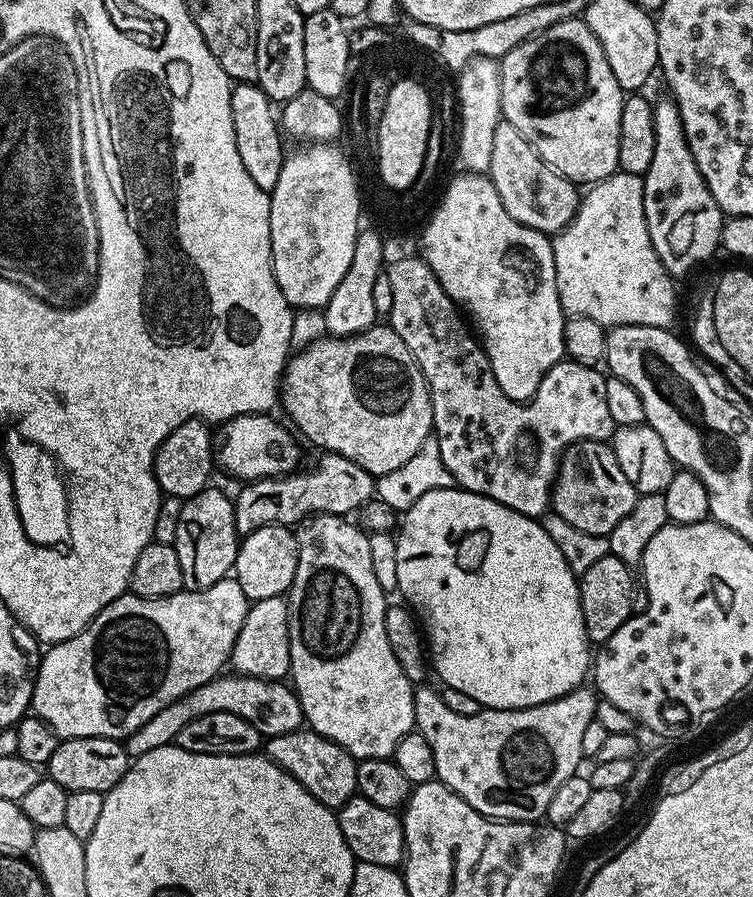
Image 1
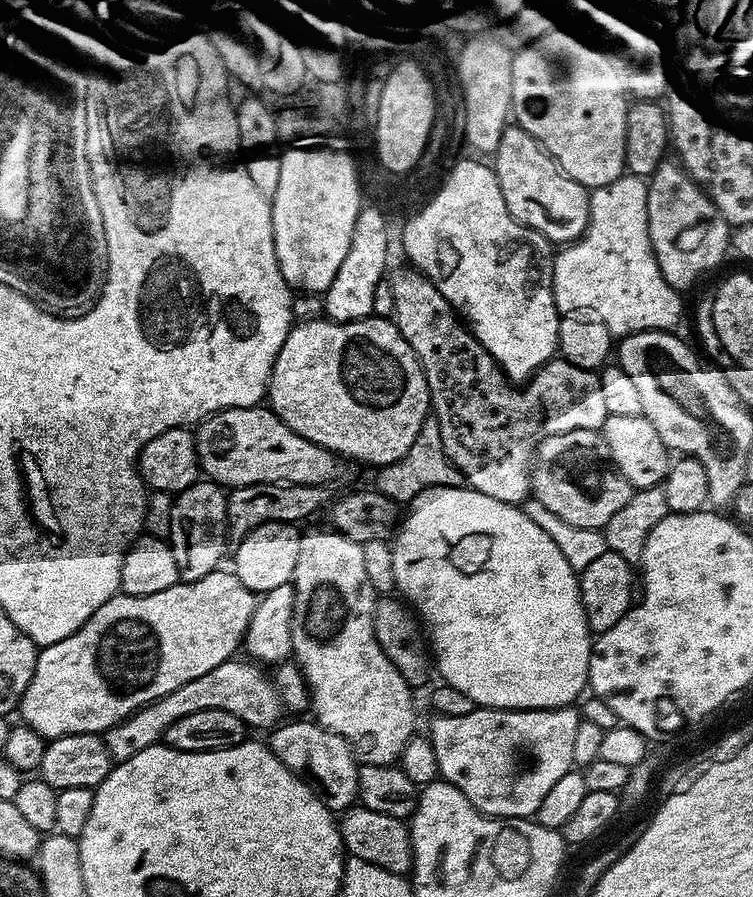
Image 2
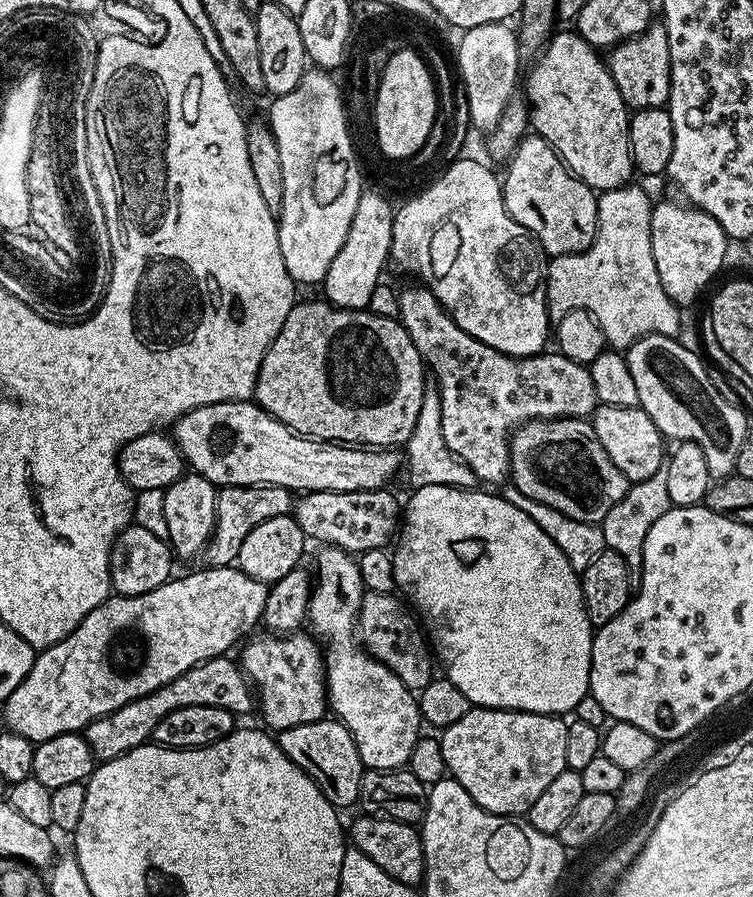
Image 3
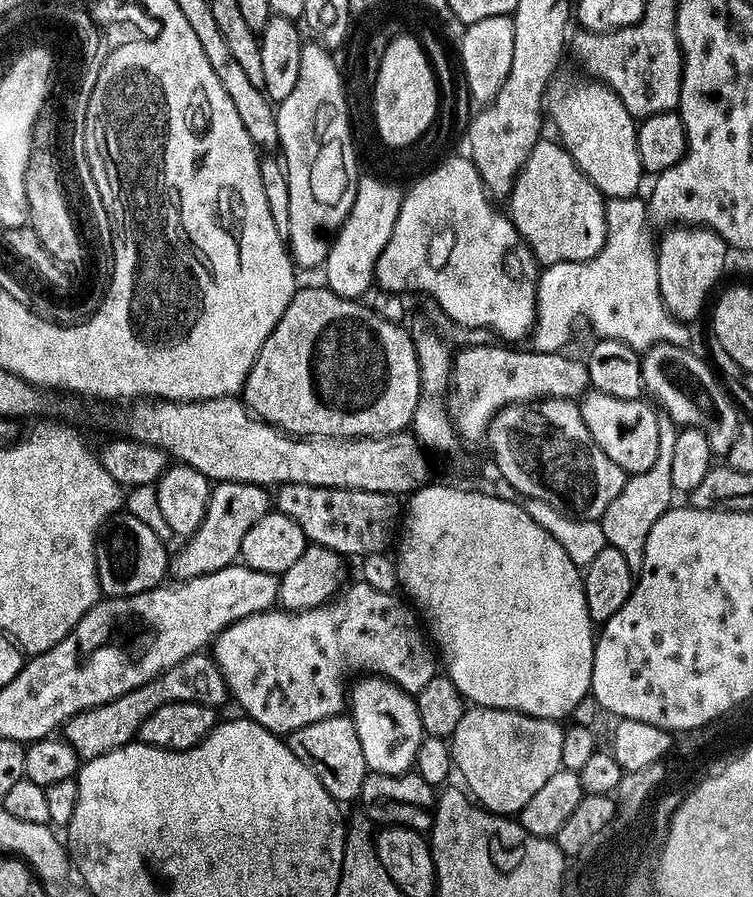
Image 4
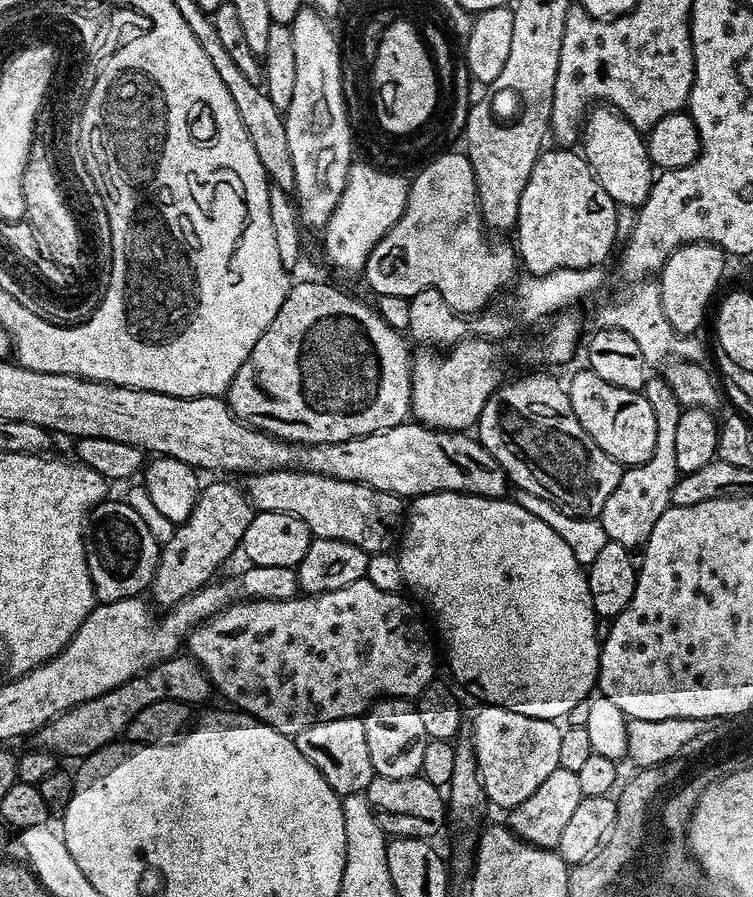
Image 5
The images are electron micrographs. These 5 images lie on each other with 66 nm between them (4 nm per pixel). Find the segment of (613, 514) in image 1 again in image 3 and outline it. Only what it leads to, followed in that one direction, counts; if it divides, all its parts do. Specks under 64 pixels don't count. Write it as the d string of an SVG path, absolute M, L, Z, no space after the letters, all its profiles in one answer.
M563 416L561 420L527 420L512 434L508 445L510 450L510 480L518 490L568 518L578 522L597 524L614 510L614 506L627 494L630 482L614 466L610 454L602 450L602 442L594 434L591 423L587 419L575 416Z

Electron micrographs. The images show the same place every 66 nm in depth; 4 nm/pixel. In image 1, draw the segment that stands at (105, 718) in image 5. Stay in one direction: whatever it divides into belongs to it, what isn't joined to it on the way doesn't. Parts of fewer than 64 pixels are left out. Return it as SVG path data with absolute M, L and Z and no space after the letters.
M239 674L228 675L215 676L210 682L170 702L164 710L158 710L158 714L154 714L144 726L138 726L138 730L126 737L129 757L150 754L150 750L158 750L158 746L173 743L182 726L186 726L186 722L194 722L194 718L202 718L202 714L238 714L238 718L246 718L246 722L250 722L250 726L254 726L254 730L258 730L264 738L301 731L305 723L304 711L300 699L287 683Z

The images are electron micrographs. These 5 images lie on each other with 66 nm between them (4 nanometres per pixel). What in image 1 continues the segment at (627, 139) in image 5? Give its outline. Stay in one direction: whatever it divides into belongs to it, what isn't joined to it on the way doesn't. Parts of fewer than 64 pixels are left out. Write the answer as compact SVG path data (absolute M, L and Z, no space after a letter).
M577 18L558 22L550 30L542 30L534 38L514 46L510 54L499 61L502 78L502 116L513 124L534 146L538 155L556 172L560 172L577 186L591 186L619 169L618 134L622 126L622 106L626 94L610 70L610 62L594 34Z

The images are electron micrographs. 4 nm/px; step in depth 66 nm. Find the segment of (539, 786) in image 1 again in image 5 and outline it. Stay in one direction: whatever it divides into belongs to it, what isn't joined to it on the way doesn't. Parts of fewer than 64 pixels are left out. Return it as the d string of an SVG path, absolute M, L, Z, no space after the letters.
M484 704L472 720L470 739L476 752L478 774L485 797L491 803L493 800L498 807L504 808L503 810L510 810L526 802L526 798L530 798L530 794L534 794L534 790L538 790L538 786L542 786L542 782L546 782L546 778L550 778L550 774L554 774L554 770L560 767L558 754L562 750L562 728L555 720L530 718L526 714L518 714L497 704Z

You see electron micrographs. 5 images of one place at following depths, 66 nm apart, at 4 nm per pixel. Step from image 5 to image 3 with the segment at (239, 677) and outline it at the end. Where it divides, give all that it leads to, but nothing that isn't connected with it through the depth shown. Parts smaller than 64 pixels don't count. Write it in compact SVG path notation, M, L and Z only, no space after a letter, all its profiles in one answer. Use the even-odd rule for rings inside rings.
M368 592L365 595L360 607L358 639L375 660L381 660L391 672L398 674L405 686L419 690L434 679L434 652L426 639L421 621L409 611L403 599L400 601L395 600L396 598L392 594L377 592ZM301 634L263 635L253 635L239 649L241 652L240 656L238 655L238 663L254 689L254 696L258 701L258 712L260 708L265 722L269 724L267 727L279 730L306 726L306 722L318 722L325 719L330 705L326 657L321 645L308 634L305 636L300 636Z

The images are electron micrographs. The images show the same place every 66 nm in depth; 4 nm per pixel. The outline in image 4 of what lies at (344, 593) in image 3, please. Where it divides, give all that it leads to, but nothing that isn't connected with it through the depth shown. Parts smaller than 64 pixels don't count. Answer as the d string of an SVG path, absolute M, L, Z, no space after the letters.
M361 675L350 688L350 715L354 730L358 730L358 742L362 742L362 758L366 758L369 772L402 774L413 771L418 746L422 746L425 738L413 693L404 692L382 676Z

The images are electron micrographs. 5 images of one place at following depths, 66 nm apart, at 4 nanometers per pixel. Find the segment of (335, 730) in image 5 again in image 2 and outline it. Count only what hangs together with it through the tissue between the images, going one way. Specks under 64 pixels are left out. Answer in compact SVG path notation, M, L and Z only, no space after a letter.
M292 718L292 721L281 723L267 733L266 743L272 753L304 783L312 787L312 793L322 801L334 814L343 813L353 807L358 800L358 770L360 764L356 755L352 753L351 746L338 734L334 734L329 728L324 728L321 724L313 722L311 719Z

